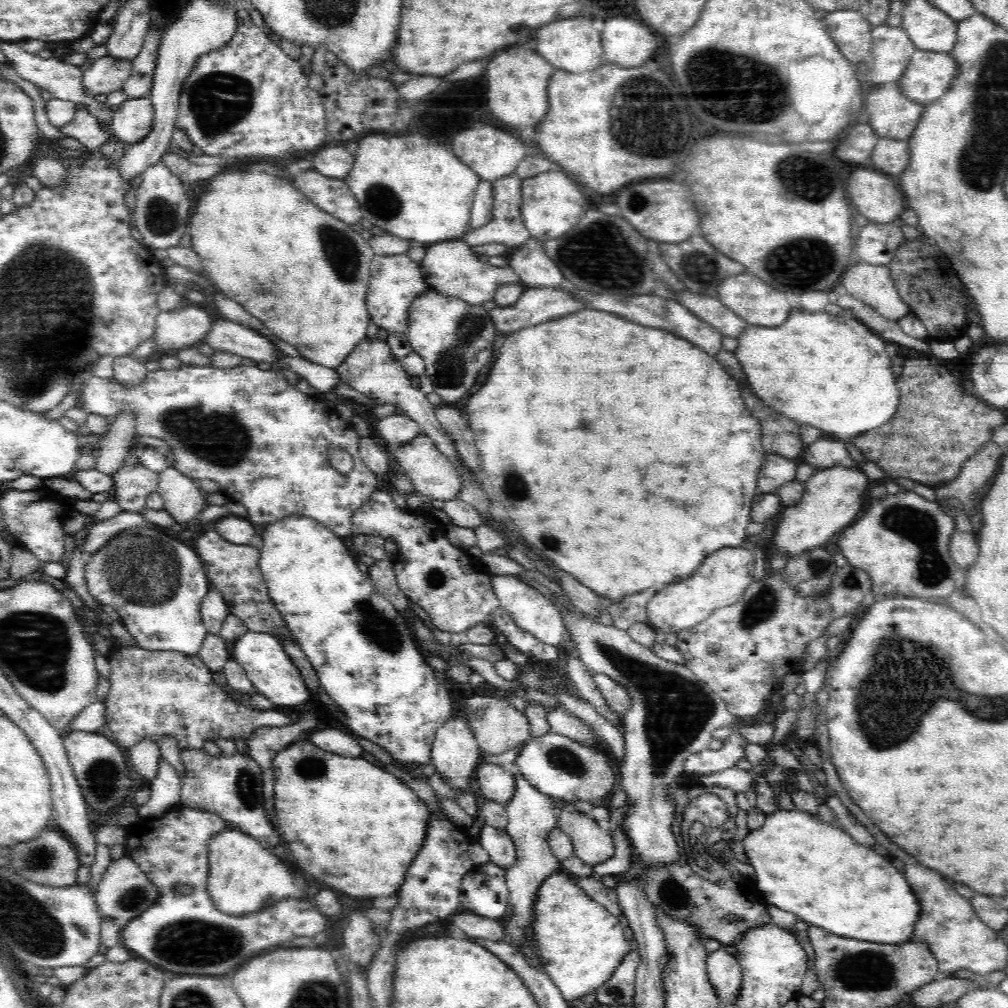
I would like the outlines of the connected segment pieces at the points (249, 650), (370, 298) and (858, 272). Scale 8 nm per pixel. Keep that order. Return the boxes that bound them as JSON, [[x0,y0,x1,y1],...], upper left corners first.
[[232,631,313,708],[366,254,429,334],[839,262,911,320]]

